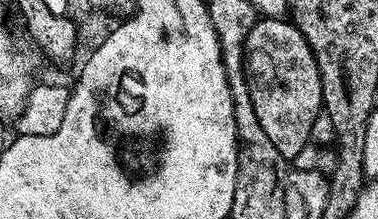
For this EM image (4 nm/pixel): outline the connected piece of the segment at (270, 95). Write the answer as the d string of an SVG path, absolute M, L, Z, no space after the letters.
M261 18L251 26L251 34L247 34L245 42L245 77L259 126L263 126L267 139L279 150L282 161L292 162L299 150L310 147L311 126L323 111L319 66L307 38L296 24L285 18Z

